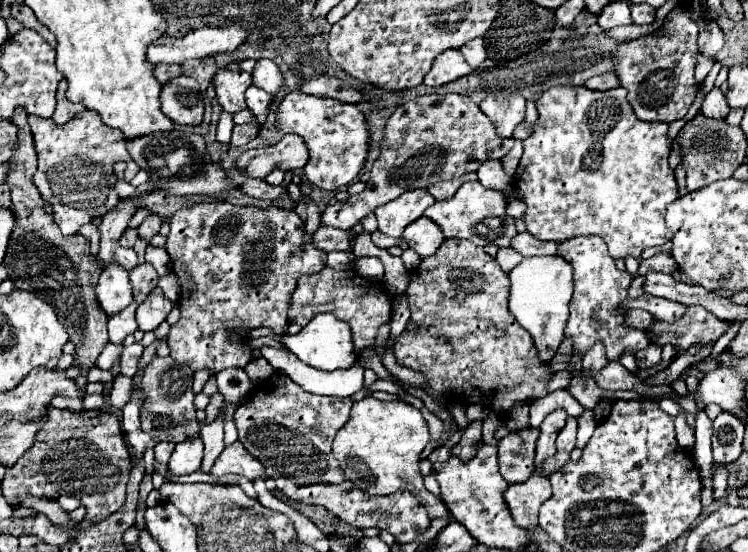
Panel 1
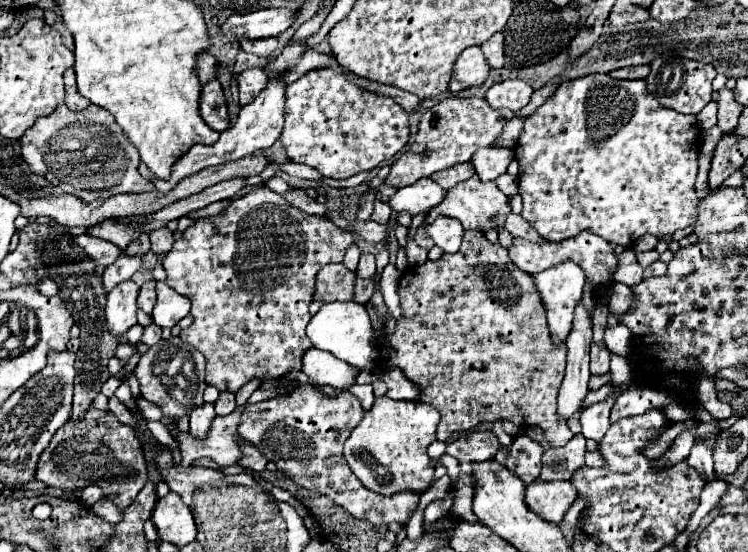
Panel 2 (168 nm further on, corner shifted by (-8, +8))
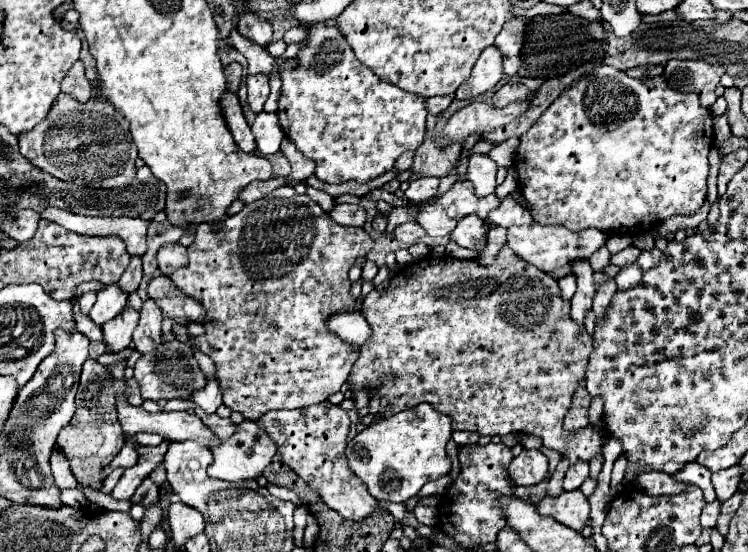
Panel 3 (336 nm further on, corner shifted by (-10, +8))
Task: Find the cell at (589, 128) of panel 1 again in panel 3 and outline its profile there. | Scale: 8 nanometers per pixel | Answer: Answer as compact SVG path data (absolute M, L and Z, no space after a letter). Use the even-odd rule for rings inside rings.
M598 64L590 74L584 74L578 84L572 82L552 104L550 108L538 118L538 122L520 138L518 152L514 156L514 168L518 172L518 186L522 196L532 204L530 212L536 222L548 224L548 226L566 226L572 228L574 232L594 226L602 232L608 234L628 234L628 236L640 236L650 232L650 228L658 226L662 220L676 216L676 214L694 214L700 210L700 206L706 202L706 178L708 178L708 152L714 144L714 128L712 128L712 112L710 108L704 108L700 104L700 96L694 92L676 92L668 88L668 82L664 76L654 76L646 80L636 80L630 78L626 72Z

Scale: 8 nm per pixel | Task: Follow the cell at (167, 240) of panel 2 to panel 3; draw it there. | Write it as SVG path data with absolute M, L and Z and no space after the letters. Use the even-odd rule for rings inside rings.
M164 244L158 250L158 268L162 274L172 274L188 262L188 252L180 244Z

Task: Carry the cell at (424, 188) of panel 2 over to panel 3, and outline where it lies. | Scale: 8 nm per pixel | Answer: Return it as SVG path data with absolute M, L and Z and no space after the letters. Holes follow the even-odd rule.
M422 176L414 182L410 182L404 196L412 202L424 202L424 200L430 200L432 196L436 196L436 192L438 192L438 180L434 176Z

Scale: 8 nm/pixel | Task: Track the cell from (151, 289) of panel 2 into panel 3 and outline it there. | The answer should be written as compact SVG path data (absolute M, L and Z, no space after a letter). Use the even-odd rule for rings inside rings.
M146 300L140 310L140 324L134 332L134 348L140 354L148 354L162 344L162 318L154 300Z

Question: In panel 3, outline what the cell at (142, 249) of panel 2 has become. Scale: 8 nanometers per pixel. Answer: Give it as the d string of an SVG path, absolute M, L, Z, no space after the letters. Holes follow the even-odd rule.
M134 256L134 258L130 260L130 266L126 268L126 272L122 274L122 278L120 278L118 286L120 286L120 290L122 290L122 292L132 294L132 292L136 292L136 290L138 290L140 280L142 280L142 258Z

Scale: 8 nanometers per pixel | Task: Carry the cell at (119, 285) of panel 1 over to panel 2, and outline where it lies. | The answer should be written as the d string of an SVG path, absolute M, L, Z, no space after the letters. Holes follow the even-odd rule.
M126 280L116 284L106 302L106 324L108 330L116 336L122 336L130 326L136 324L136 312L138 312L138 286L134 280Z

